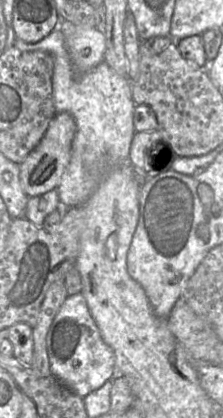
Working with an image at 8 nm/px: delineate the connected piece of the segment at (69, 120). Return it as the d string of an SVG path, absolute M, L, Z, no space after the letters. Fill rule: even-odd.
M68 112L56 113L48 129L35 147L20 165L20 183L28 197L43 195L57 189L71 158L72 142L77 132L74 117Z

